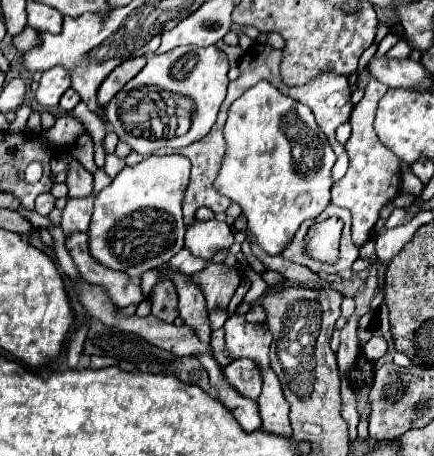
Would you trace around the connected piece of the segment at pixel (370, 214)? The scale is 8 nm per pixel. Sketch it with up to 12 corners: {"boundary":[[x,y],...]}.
{"boundary":[[372,79],[352,109],[348,173],[332,203],[366,243],[400,193],[398,157],[374,135],[386,85]]}

